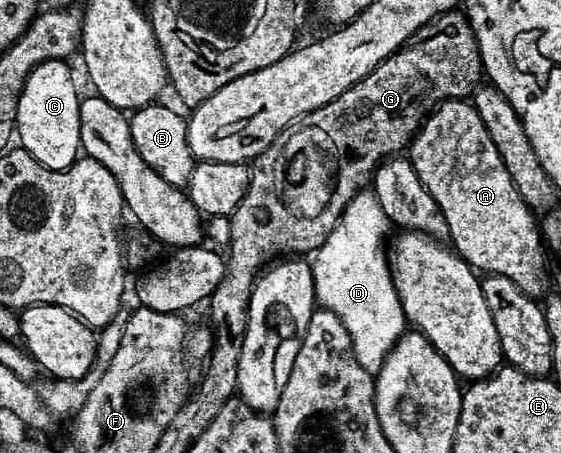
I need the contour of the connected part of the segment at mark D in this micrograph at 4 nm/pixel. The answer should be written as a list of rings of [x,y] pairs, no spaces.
[[[372,191],[355,193],[323,245],[313,253],[315,261],[310,262],[316,302],[322,308],[333,311],[333,315],[337,315],[341,323],[345,323],[345,331],[349,331],[349,339],[357,363],[361,363],[361,367],[365,367],[365,371],[369,371],[372,375],[379,374],[391,349],[409,325],[401,307],[399,293],[395,290],[395,280],[391,277],[389,253],[385,245],[383,249],[387,228],[389,228],[389,222],[385,211],[381,209],[381,204],[378,203],[377,195]]]

